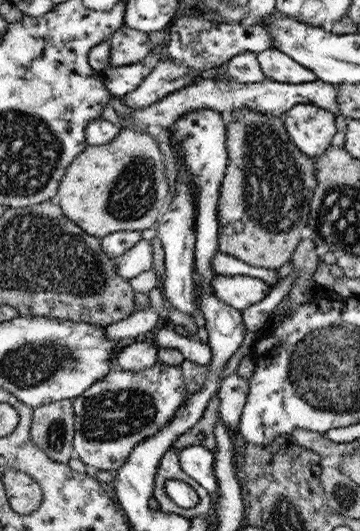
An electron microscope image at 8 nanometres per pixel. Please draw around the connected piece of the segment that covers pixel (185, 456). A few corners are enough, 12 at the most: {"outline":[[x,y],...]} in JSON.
{"outline":[[202,445],[178,452],[180,467],[217,498],[214,454]]}

